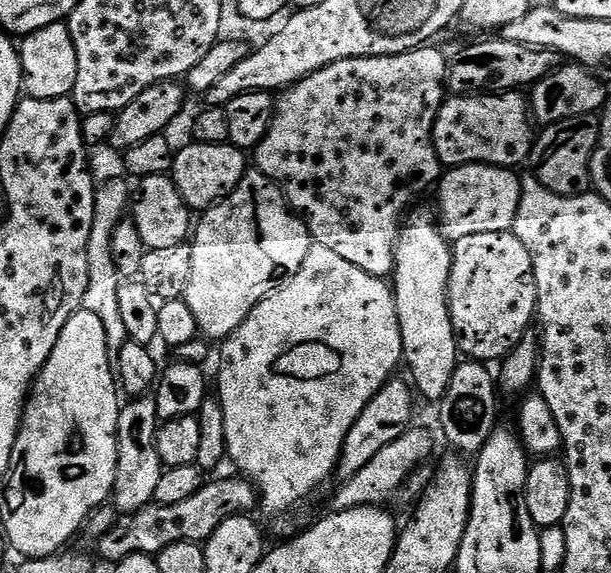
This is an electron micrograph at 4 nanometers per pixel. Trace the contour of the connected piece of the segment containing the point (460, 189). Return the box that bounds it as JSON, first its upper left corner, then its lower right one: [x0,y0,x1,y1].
[435,164,522,242]

